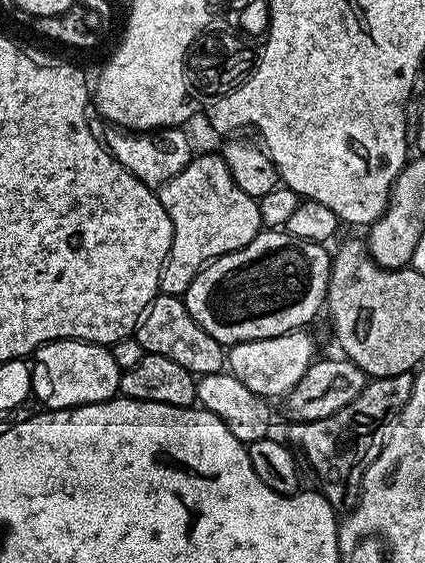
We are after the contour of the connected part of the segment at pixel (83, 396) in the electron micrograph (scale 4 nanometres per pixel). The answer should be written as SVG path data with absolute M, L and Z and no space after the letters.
M72 338L46 342L35 350L30 367L34 401L48 410L68 410L74 406L107 402L119 394L120 368L113 360L110 349L95 342Z

